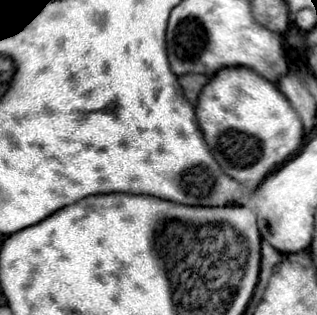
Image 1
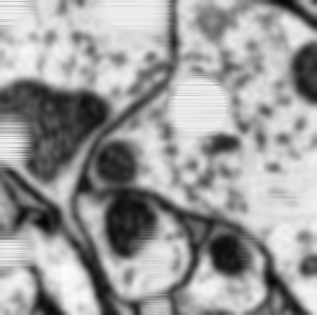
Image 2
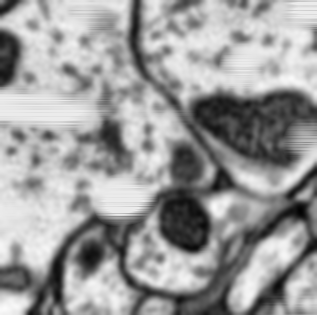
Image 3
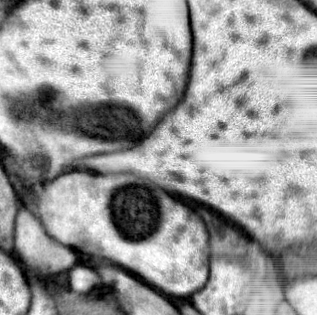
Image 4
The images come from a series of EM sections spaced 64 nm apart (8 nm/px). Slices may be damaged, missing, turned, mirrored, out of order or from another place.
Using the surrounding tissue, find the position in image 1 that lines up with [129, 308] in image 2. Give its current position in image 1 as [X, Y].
[310, 122]

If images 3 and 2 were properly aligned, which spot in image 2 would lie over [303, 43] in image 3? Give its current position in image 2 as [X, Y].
[19, 36]

